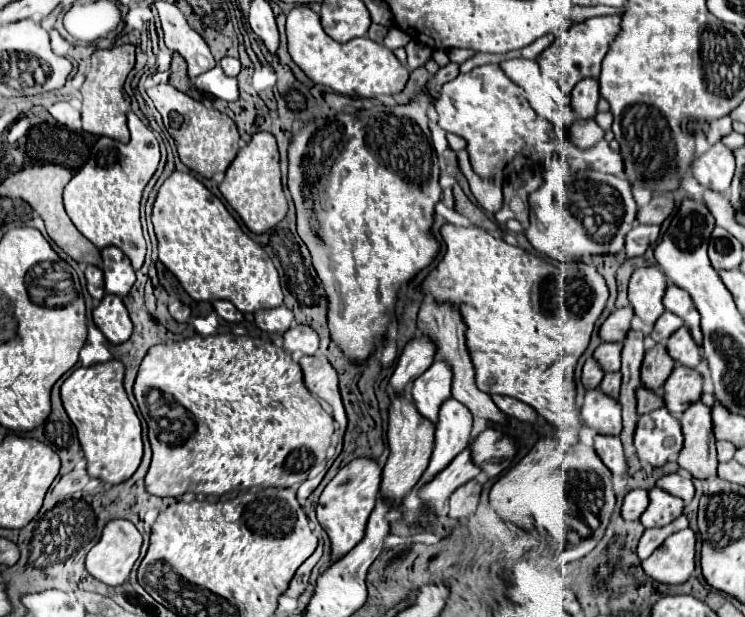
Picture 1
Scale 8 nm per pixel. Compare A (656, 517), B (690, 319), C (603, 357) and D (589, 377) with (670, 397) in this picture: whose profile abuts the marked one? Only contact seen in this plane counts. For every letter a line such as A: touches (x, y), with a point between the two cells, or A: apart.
A: apart
B: apart
C: apart
D: apart

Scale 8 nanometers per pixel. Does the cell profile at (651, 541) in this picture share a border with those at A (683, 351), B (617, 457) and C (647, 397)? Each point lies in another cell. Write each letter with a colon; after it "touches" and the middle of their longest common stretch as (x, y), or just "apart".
A: apart
B: apart
C: apart

